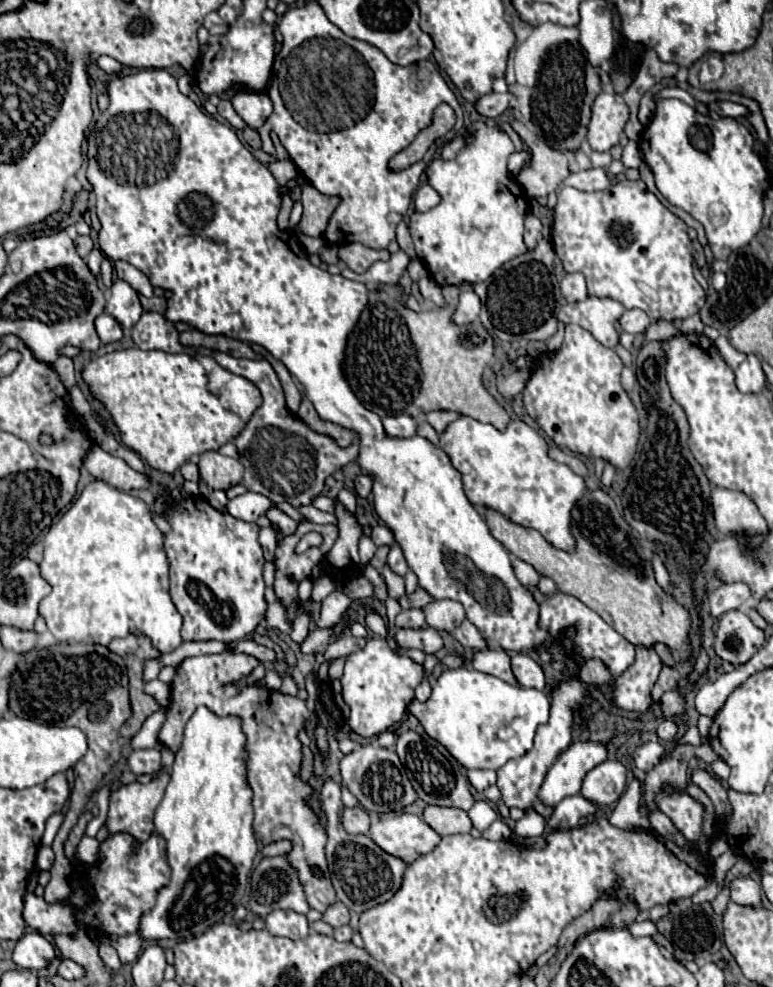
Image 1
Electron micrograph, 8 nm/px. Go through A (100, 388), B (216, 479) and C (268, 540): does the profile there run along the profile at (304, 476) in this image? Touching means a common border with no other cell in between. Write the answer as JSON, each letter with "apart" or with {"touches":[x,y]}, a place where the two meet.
{"A":{"touches":[247,379]},"B":{"touches":[242,469]},"C":"apart"}

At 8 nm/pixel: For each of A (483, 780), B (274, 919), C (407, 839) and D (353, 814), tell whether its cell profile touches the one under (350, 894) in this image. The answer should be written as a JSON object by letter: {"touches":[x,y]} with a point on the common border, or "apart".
{"A":"apart","B":"apart","C":{"touches":[386,851]},"D":{"touches":[345,829]}}

